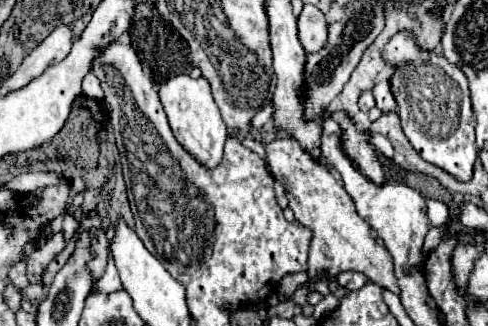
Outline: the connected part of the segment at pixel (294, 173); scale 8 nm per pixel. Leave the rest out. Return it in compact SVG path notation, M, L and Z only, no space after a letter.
M273 139L265 145L265 151L271 175L285 187L295 219L313 233L307 269L309 281L317 281L321 275L335 277L341 271L359 271L371 283L399 295L391 255L387 255L387 249L377 245L369 235L371 227L359 219L355 203L351 203L351 197L343 191L343 185L327 169L327 165L311 159L311 155L307 155L295 139Z

